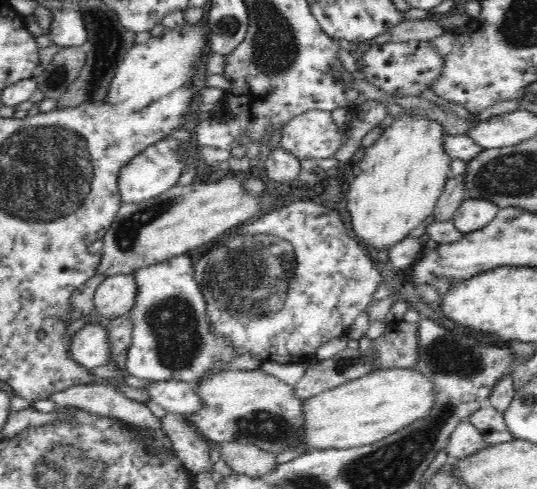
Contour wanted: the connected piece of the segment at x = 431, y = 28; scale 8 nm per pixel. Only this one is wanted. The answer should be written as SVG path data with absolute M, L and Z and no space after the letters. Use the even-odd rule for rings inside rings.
M427 18L421 20L404 19L398 22L398 25L395 25L392 29L387 29L384 33L364 42L363 49L374 45L382 45L382 43L392 43L392 41L430 41L443 34L445 29L437 21Z

